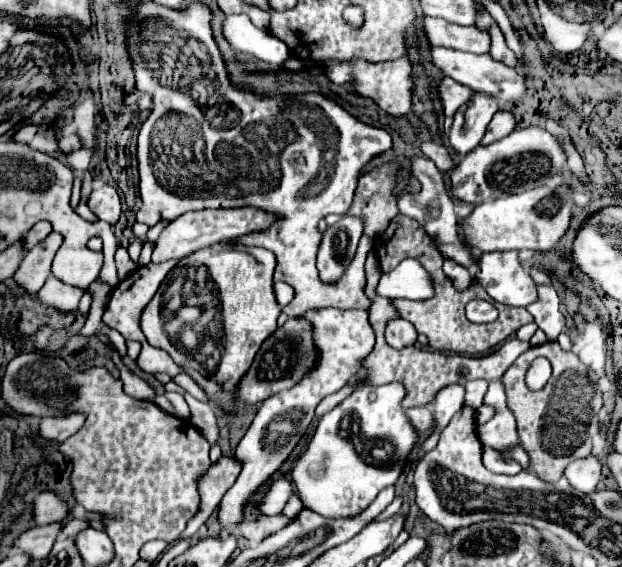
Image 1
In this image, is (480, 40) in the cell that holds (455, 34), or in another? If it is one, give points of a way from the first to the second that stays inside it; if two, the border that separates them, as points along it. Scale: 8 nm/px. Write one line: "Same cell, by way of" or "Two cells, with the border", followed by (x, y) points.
Same cell, by way of (468, 34)

